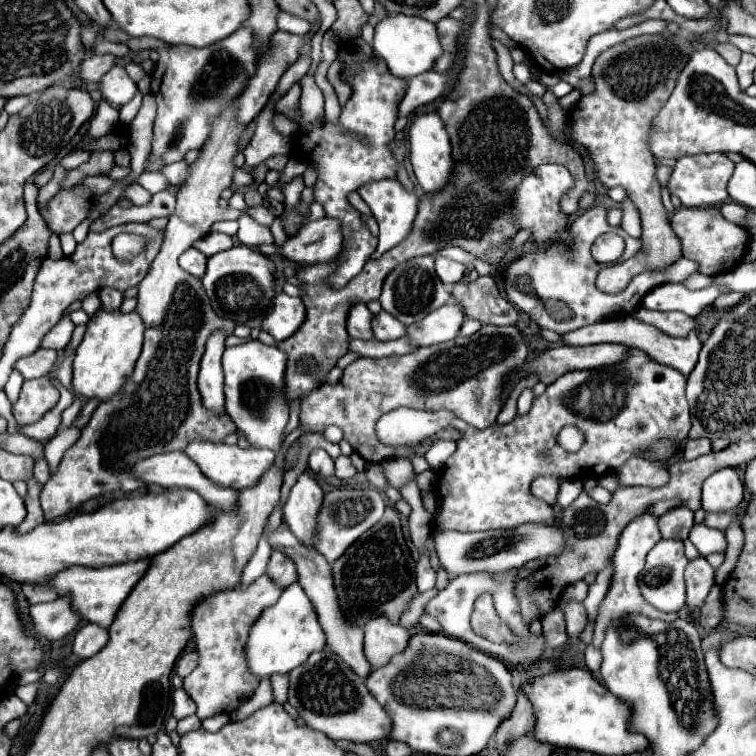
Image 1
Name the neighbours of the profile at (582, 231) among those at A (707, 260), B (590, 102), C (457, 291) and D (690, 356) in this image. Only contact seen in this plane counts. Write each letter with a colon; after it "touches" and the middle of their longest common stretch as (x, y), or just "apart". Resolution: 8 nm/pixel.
A: touches (691, 259)
B: touches (631, 279)
C: touches (514, 306)
D: touches (597, 323)

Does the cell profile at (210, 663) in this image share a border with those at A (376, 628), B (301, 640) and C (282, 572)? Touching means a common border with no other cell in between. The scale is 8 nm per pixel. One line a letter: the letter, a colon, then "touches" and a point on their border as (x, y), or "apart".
A: apart
B: touches (248, 636)
C: touches (273, 582)

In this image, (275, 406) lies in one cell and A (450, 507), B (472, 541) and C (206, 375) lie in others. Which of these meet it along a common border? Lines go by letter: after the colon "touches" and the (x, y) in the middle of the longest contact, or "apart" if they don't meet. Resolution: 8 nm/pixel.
A: apart
B: apart
C: touches (223, 380)

